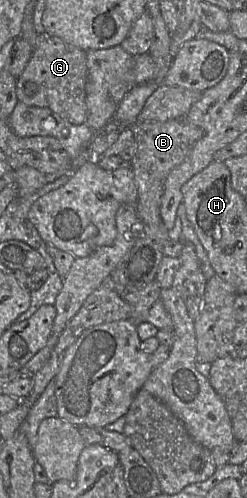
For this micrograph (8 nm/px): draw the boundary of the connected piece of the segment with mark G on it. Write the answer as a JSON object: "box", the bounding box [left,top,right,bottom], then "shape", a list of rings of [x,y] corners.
{"box":[16,31,86,125],"shape":[[[46,31],[38,34],[32,56],[16,81],[18,101],[27,106],[49,108],[64,120],[80,125],[86,122],[86,51]]]}

